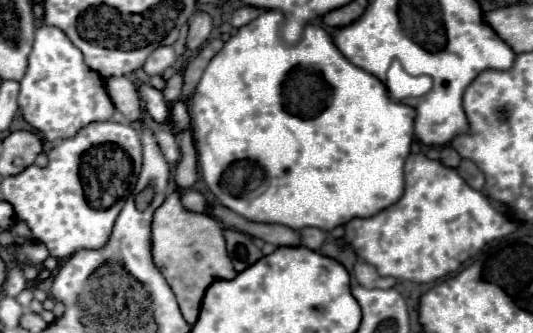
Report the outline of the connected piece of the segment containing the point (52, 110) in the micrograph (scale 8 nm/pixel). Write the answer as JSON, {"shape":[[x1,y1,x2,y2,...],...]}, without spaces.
{"shape":[[40,26,36,30,28,70,20,80,18,104,24,120,50,142,72,138,90,122,104,122,114,114,102,76,86,66,82,52,54,26]]}

